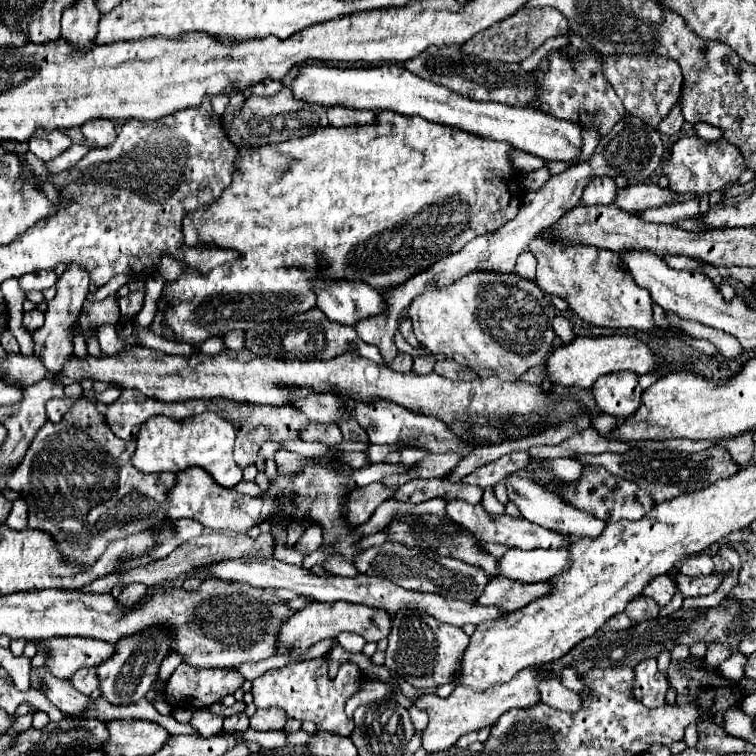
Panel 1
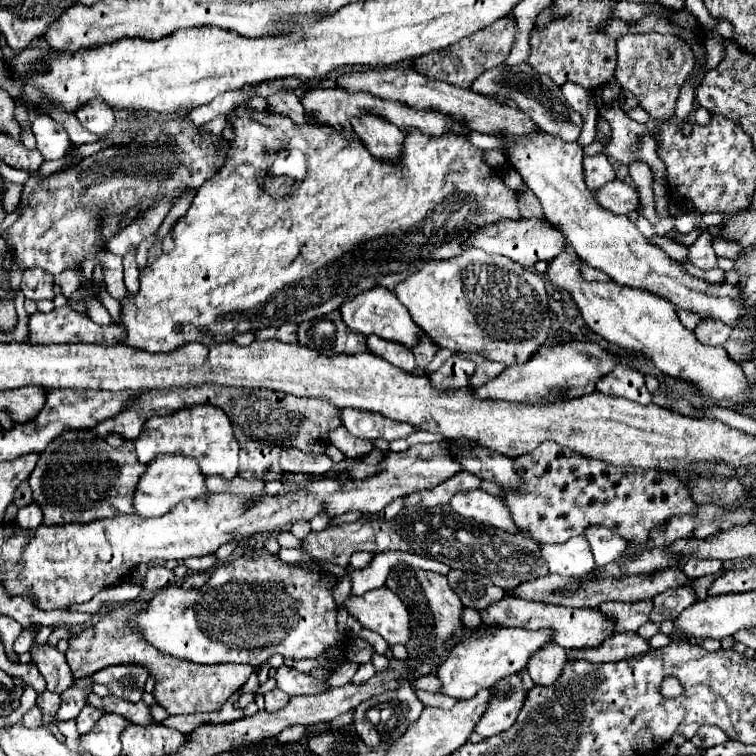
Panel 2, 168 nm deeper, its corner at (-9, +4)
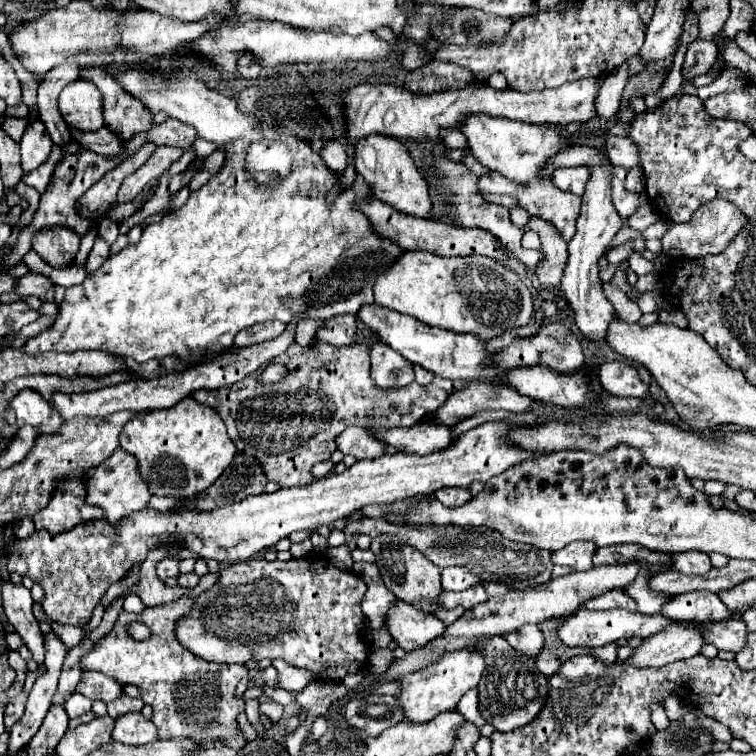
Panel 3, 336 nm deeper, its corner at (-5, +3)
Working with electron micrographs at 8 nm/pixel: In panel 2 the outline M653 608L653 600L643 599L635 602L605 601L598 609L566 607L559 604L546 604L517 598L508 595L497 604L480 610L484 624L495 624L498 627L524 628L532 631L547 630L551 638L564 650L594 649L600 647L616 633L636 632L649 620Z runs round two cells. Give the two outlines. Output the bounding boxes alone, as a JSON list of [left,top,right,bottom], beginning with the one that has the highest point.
[[480,595,617,650],[600,600,653,633]]

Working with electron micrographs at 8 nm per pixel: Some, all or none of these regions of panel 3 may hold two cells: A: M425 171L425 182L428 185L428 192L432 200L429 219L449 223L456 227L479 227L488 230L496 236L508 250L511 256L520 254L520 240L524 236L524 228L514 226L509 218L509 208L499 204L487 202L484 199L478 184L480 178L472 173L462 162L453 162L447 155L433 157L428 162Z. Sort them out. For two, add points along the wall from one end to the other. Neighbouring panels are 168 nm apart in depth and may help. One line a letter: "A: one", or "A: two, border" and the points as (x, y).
A: one

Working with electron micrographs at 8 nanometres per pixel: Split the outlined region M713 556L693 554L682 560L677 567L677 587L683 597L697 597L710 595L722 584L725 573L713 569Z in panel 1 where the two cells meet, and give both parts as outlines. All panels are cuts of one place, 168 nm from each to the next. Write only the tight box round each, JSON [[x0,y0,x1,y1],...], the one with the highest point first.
[[677,554,716,577],[675,572,725,597]]

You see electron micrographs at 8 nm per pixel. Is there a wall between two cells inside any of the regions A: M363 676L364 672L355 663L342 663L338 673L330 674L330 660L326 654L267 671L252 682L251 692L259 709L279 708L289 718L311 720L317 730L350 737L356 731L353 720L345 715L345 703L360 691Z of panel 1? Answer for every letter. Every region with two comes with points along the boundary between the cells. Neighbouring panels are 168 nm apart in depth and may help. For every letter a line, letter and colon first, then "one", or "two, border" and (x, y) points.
A: one

